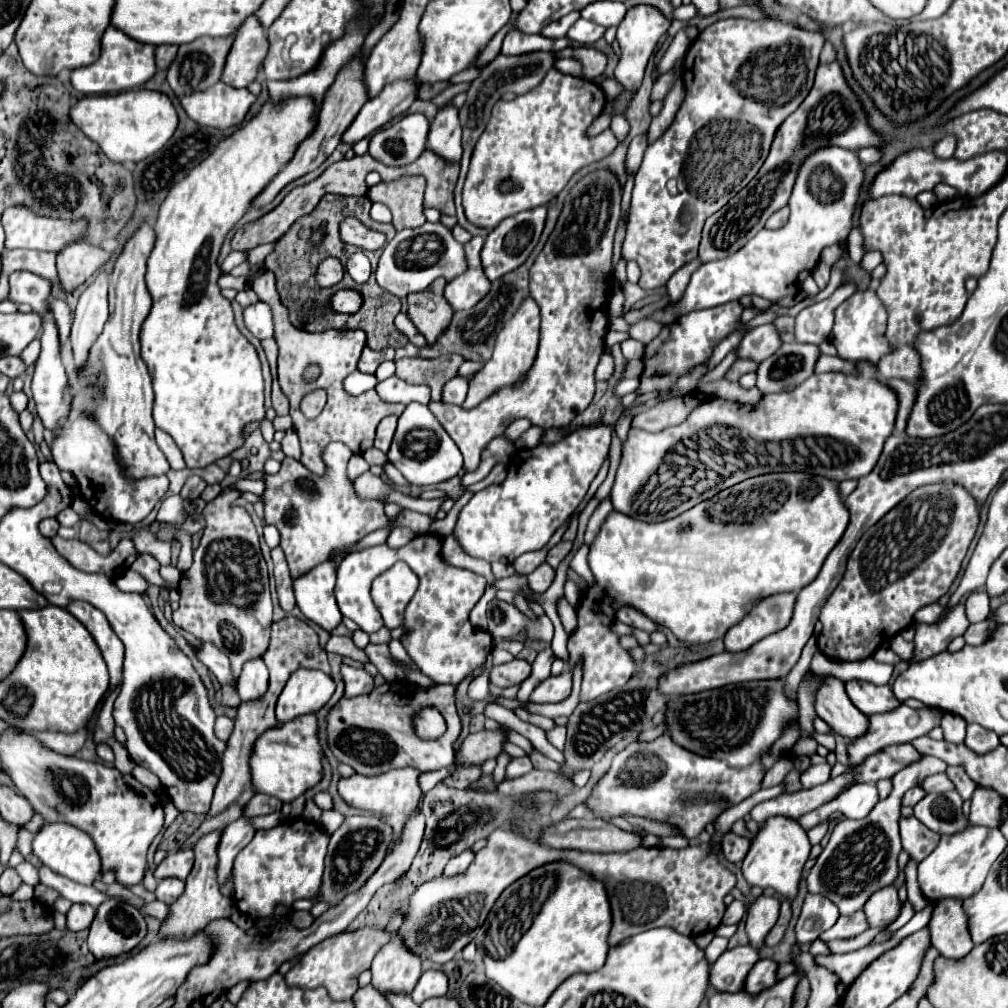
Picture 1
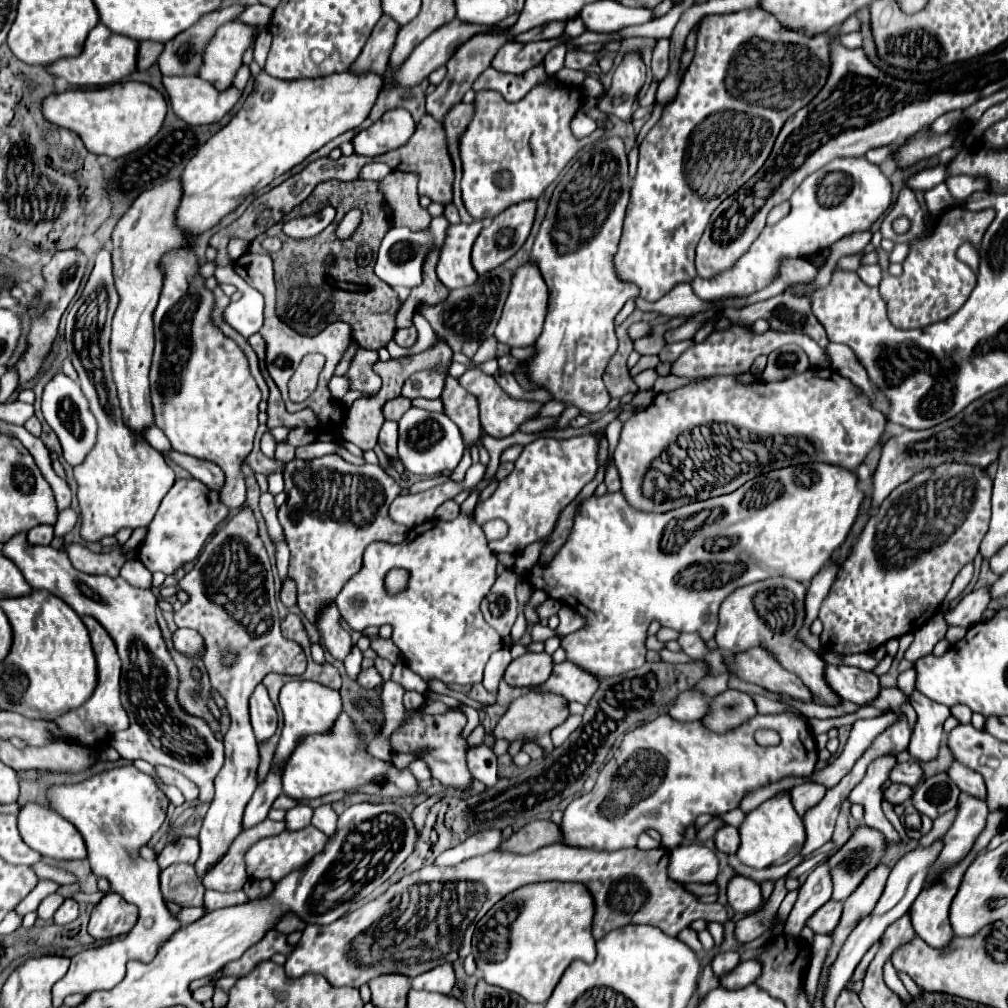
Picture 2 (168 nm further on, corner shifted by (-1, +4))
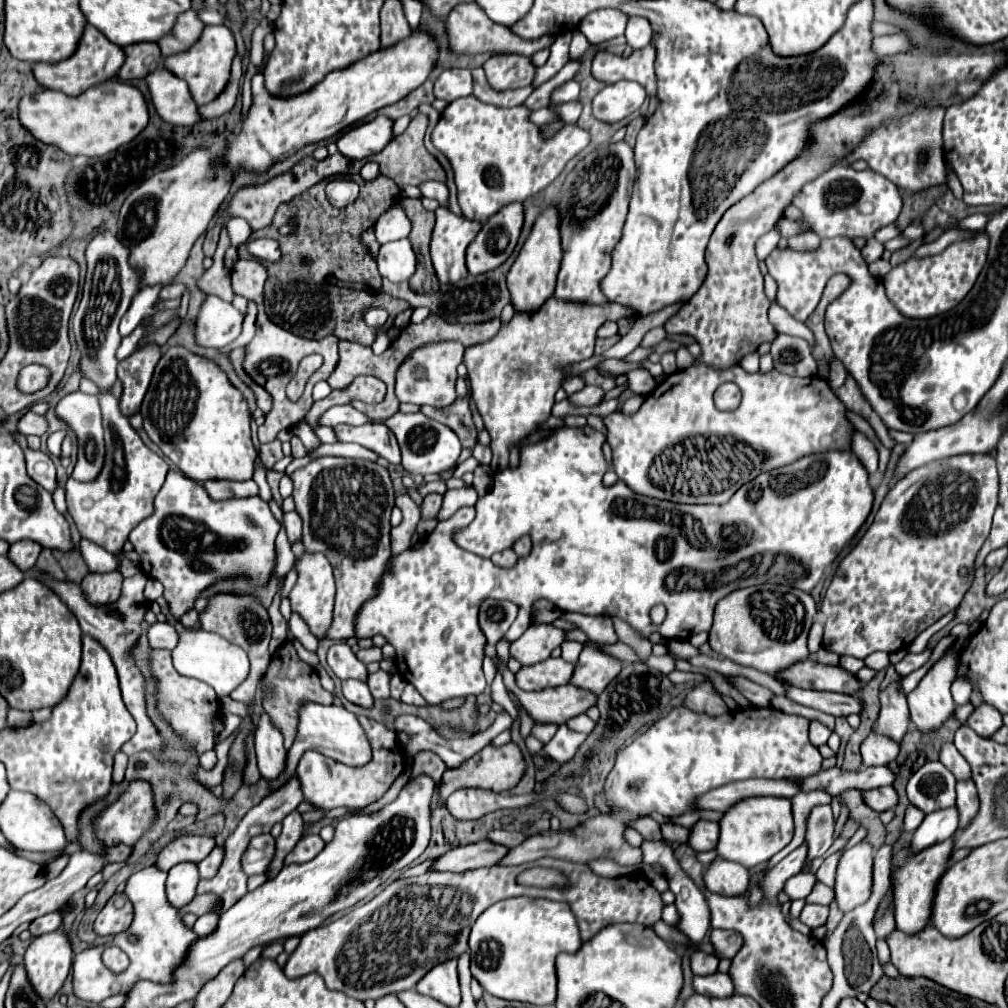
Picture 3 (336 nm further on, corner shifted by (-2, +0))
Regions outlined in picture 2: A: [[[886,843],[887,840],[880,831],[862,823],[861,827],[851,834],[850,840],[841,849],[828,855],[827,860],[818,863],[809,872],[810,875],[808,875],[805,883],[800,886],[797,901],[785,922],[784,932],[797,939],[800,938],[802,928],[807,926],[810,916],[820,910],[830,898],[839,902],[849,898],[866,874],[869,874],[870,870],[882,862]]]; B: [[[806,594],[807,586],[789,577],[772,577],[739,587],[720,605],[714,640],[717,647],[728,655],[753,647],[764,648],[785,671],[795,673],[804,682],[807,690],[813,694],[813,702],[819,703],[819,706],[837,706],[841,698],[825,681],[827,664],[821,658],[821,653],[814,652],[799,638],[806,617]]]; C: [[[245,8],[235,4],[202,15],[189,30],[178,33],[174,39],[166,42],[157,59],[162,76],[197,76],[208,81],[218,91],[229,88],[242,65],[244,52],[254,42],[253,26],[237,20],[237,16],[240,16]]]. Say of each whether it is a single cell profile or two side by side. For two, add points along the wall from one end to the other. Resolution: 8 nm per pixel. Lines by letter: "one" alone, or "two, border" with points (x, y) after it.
A: two, border (827, 860), (826, 865), (829, 868), (832, 884), (831, 897)
B: one
C: two, border (236, 20), (232, 19), (221, 25), (205, 44), (197, 75)

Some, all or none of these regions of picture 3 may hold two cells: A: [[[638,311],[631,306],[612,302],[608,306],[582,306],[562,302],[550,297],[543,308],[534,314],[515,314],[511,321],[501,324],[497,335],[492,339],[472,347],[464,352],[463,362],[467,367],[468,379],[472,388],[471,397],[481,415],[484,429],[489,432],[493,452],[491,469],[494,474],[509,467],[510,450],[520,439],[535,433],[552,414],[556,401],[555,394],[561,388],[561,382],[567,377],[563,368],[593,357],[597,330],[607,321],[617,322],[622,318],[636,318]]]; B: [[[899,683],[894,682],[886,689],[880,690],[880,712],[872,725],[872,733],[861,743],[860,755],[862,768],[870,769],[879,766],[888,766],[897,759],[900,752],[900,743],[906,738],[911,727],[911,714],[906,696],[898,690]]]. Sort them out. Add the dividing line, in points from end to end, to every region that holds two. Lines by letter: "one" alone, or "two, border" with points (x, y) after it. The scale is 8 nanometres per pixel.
A: one
B: two, border (872, 732), (881, 734), (899, 744)

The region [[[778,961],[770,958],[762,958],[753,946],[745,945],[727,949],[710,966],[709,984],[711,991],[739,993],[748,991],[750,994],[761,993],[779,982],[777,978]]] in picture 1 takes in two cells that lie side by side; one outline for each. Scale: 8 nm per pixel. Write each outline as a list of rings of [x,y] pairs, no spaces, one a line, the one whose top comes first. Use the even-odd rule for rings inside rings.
[[[749,945],[724,951],[710,966],[711,991],[739,993],[739,991],[745,990],[747,975],[760,957],[760,952]]]
[[[758,958],[753,969],[749,971],[745,980],[745,990],[750,994],[761,993],[779,982],[777,978],[778,961],[770,958]]]

